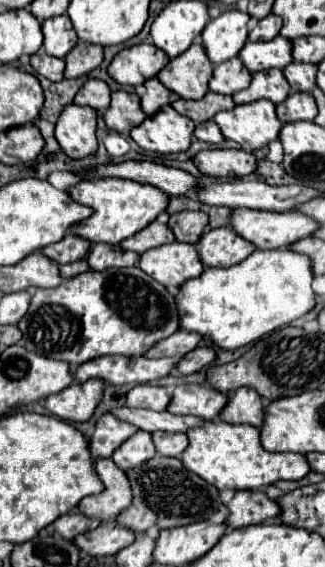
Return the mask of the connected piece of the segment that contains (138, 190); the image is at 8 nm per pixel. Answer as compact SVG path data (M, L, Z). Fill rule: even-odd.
M94 179L94 181L80 181L78 185L68 189L70 197L76 203L82 203L86 207L92 207L92 215L80 225L72 225L70 233L90 241L90 243L110 243L118 245L122 239L138 233L148 223L156 219L158 213L162 213L168 205L168 195L152 185L142 185L128 179Z

